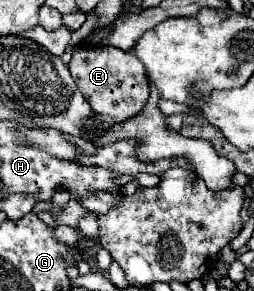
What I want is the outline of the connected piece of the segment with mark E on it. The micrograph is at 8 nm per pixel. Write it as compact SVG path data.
M110 45L78 49L72 53L72 61L68 67L80 93L92 105L92 111L102 117L102 123L98 123L96 127L88 125L86 133L96 133L98 129L106 129L110 123L118 123L136 115L148 99L148 79L144 75L146 69L142 61L134 57L132 51L122 51Z

